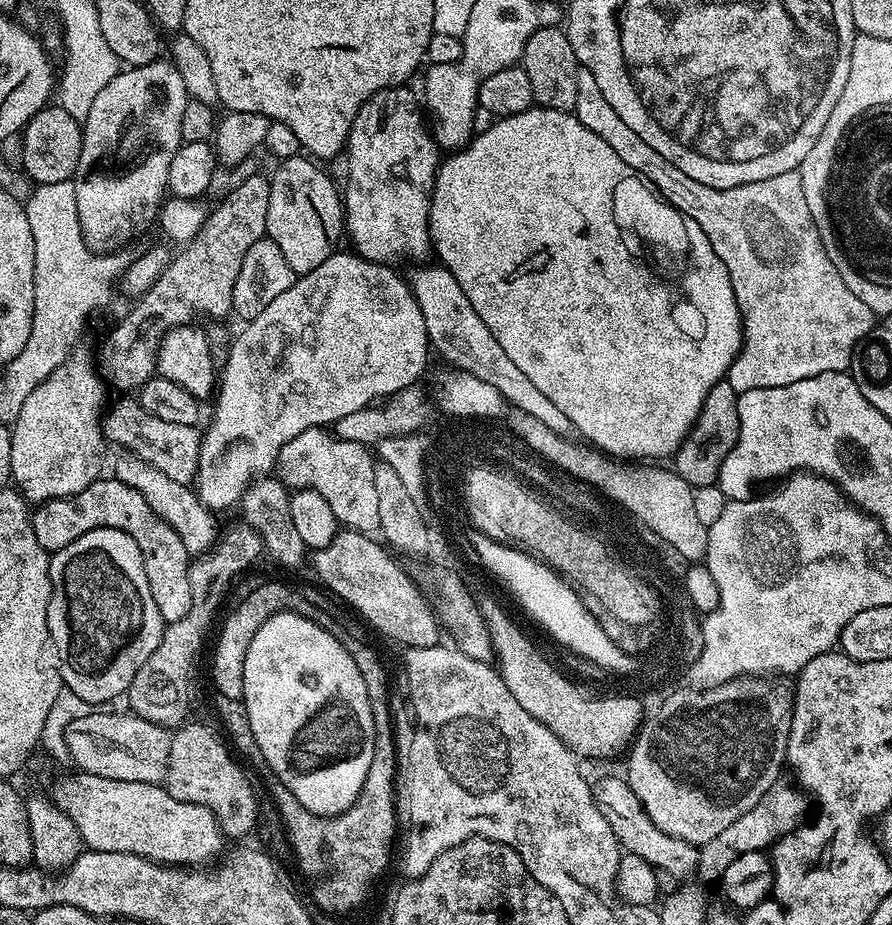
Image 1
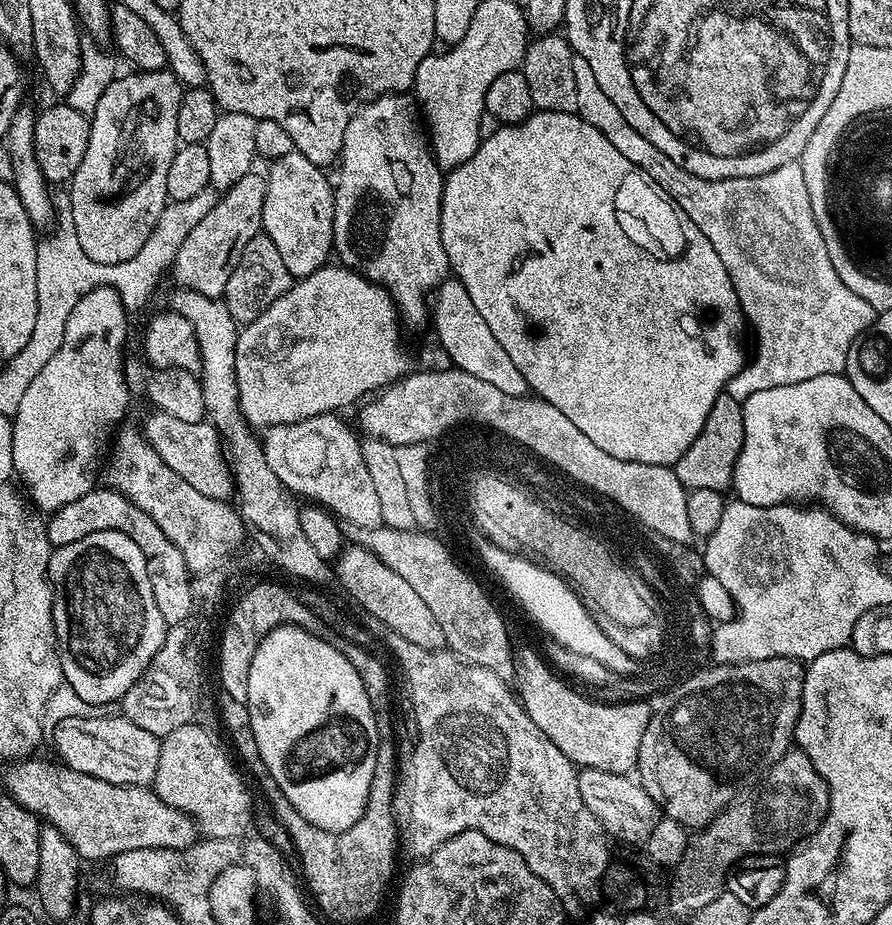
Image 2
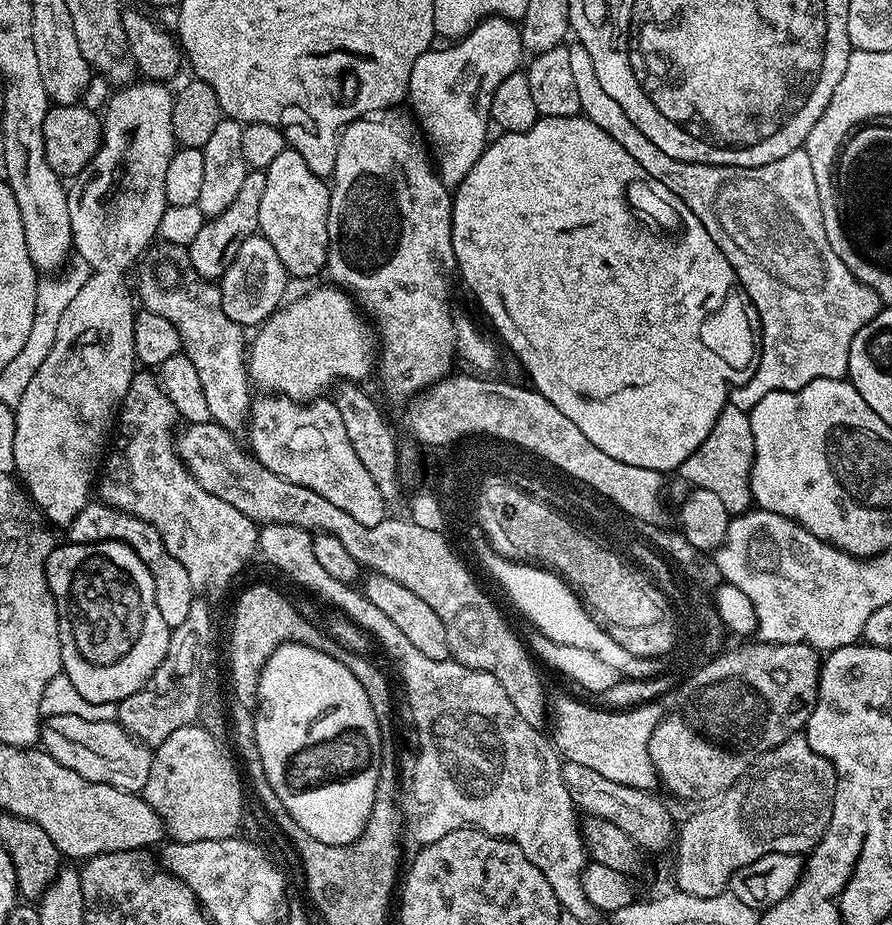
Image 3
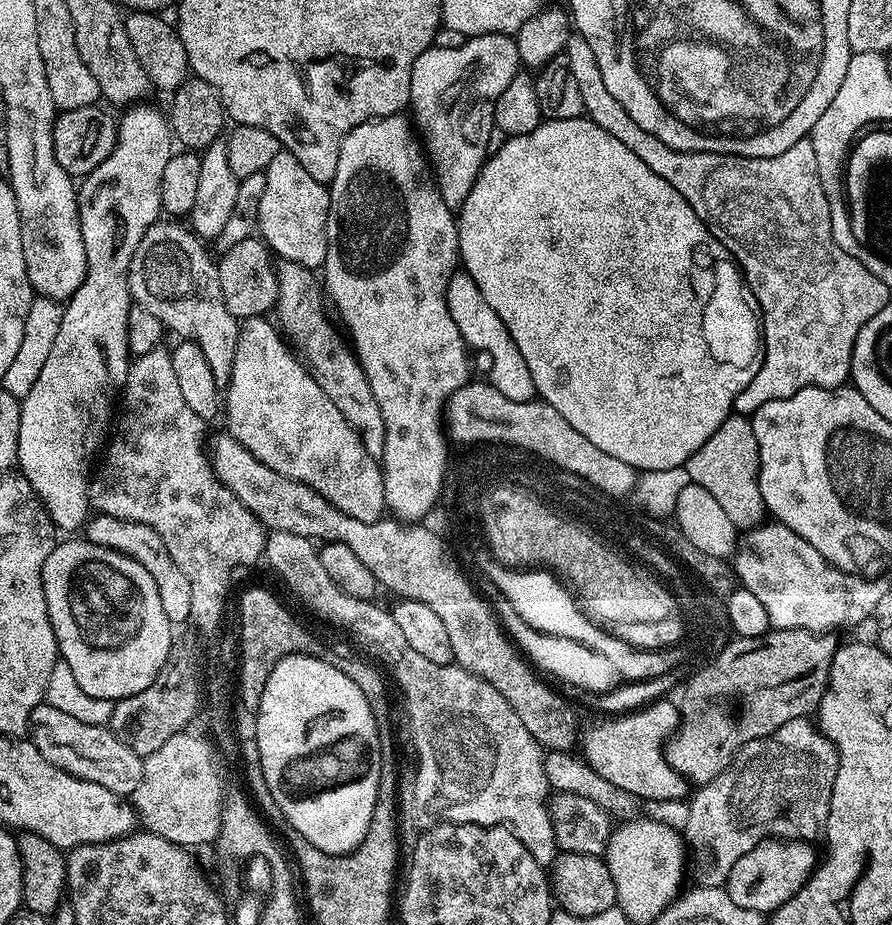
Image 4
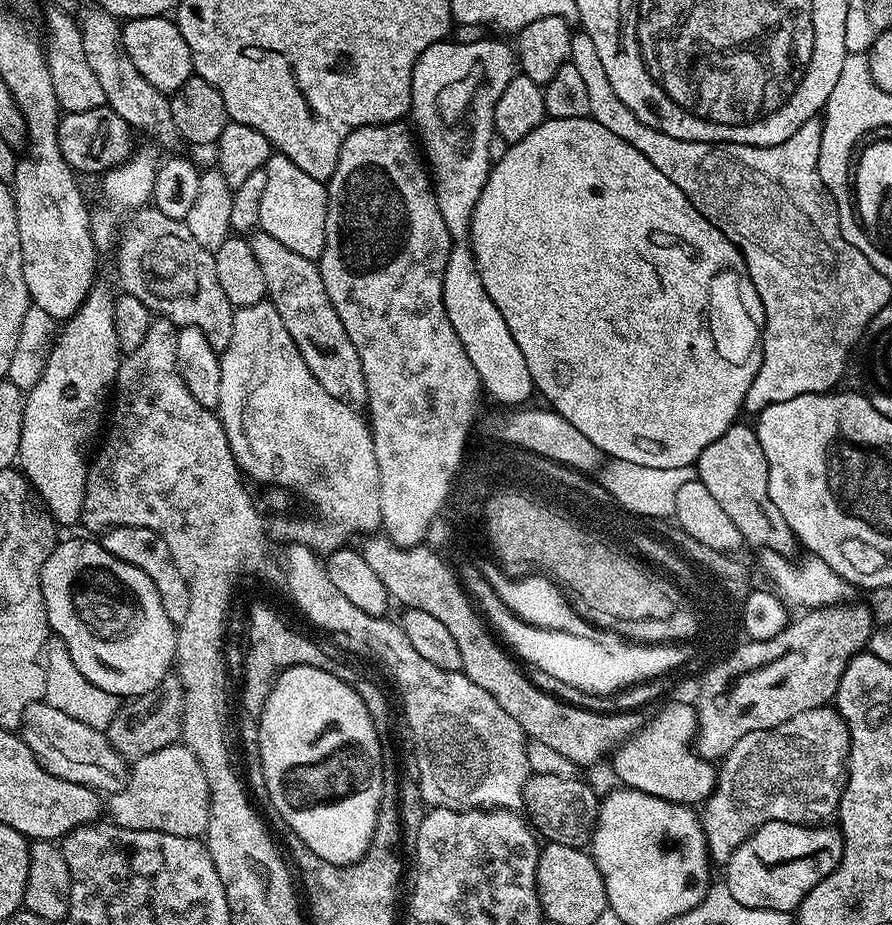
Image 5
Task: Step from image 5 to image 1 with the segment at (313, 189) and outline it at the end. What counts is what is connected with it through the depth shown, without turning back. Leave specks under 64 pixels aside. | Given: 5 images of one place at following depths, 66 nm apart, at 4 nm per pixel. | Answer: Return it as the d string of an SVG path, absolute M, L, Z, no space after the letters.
M301 154L288 160L281 160L275 165L276 173L270 176L270 210L266 210L267 239L278 242L278 250L282 250L286 262L290 262L290 270L303 274L322 266L326 258L332 255L336 244L345 235L344 206L341 189L332 183L330 177L323 172L315 159Z

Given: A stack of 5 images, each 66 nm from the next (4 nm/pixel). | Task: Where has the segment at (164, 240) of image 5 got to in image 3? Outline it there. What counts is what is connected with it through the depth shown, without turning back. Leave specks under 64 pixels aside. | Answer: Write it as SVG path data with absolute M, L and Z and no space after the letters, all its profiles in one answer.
M172 246L167 250L165 260L145 259L139 265L140 277L134 280L139 303L147 311L162 314L162 318L174 322L183 355L188 356L190 362L194 362L194 370L198 370L202 390L206 393L206 406L212 415L211 423L233 434L243 433L250 411L245 329L238 322L230 322L230 318L226 318L219 287L213 281L201 278L179 247Z

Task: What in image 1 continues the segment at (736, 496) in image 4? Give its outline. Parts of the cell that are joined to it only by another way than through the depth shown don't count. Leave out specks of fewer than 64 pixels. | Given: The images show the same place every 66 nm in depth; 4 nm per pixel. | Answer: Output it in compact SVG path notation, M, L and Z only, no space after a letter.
M722 379L713 386L710 394L706 394L706 402L702 402L702 410L692 426L692 431L680 443L674 457L675 472L693 488L717 483L722 462L736 444L739 429L738 393L734 386L728 384L727 379Z

